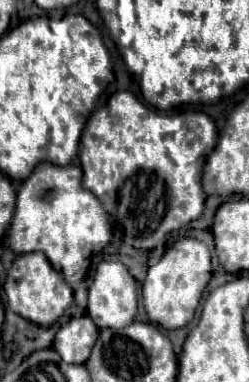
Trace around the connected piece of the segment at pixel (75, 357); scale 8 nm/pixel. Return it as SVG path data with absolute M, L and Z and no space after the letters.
M82 316L82 318L72 318L68 324L64 324L58 330L52 346L62 356L64 362L84 364L90 356L96 338L98 338L96 324L88 316Z

